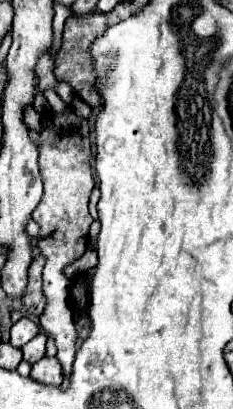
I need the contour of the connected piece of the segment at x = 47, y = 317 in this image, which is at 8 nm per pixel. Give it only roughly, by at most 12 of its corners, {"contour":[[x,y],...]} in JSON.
{"contour":[[47,114],[45,192],[33,212],[47,258],[39,324],[71,378],[75,350],[65,268],[87,248],[89,122]]}

